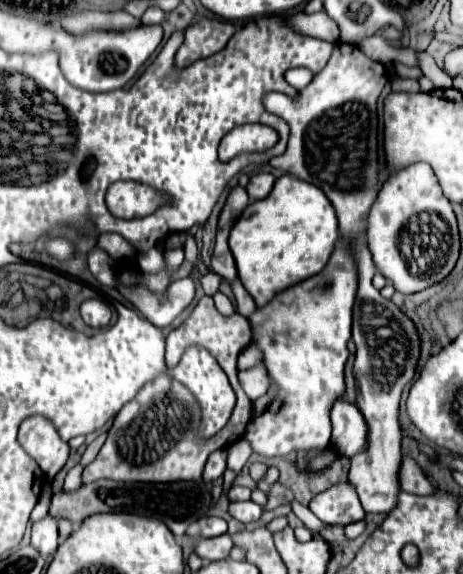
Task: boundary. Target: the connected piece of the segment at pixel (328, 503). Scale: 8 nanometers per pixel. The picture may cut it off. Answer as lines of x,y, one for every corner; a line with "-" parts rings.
336,484
326,492
320,492
318,496
312,498
308,508
324,524
332,524
332,526
346,526
364,520
366,516
352,484

